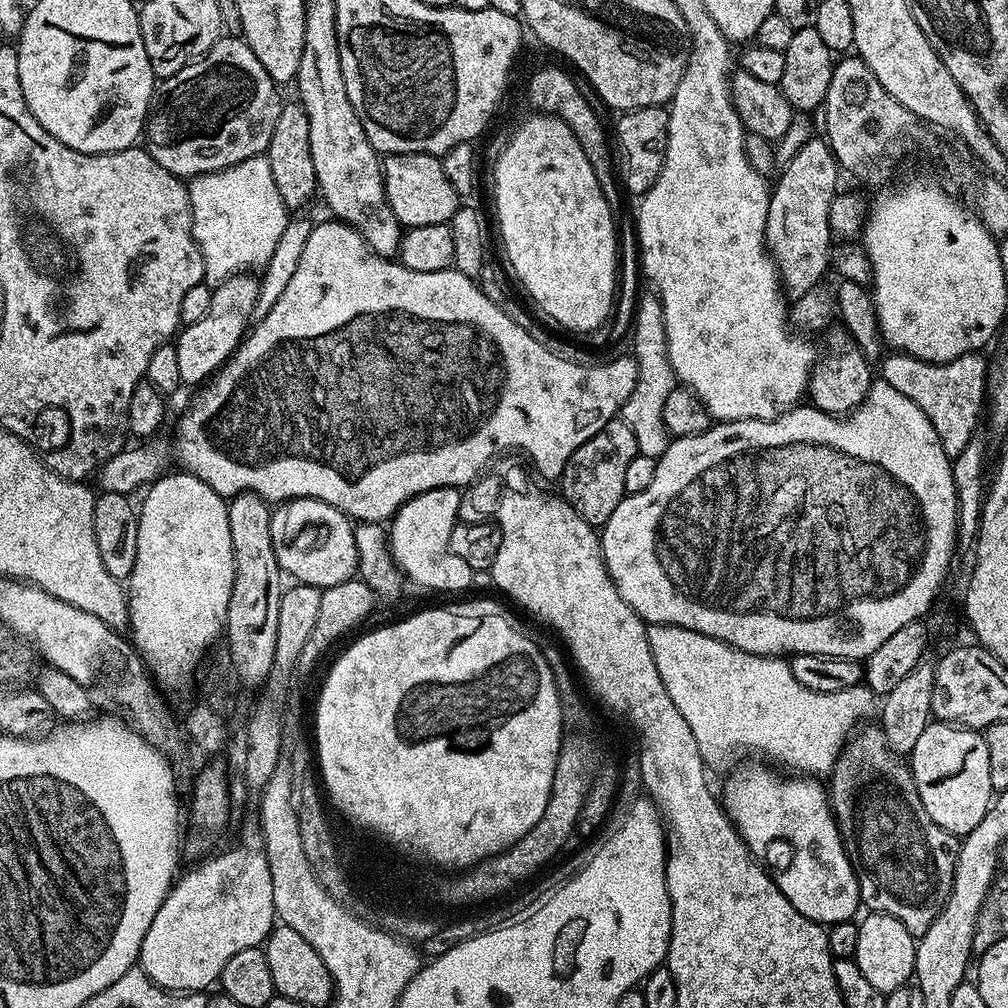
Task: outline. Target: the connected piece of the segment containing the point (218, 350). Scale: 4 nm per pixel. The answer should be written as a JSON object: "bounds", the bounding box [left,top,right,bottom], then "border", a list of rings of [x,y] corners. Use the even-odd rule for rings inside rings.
{"bounds":[174,274,259,385],"border":[[[252,274],[232,276],[226,282],[219,284],[217,288],[212,289],[210,310],[206,310],[205,316],[198,322],[187,325],[183,329],[184,336],[182,332],[174,340],[174,347],[178,354],[178,374],[181,385],[203,385],[209,377],[223,368],[229,356],[240,347],[241,340],[244,339],[253,323],[252,311],[259,289],[259,279]],[[239,284],[244,292],[238,293],[237,296],[228,296],[231,294],[232,288],[238,287]]]}

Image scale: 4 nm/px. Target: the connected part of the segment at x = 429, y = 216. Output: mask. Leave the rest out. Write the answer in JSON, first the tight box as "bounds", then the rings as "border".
{"bounds":[382,152,461,229],"border":[[[393,152],[383,157],[382,163],[384,196],[390,210],[394,210],[396,221],[405,229],[449,223],[456,209],[461,207],[460,195],[450,186],[441,157],[421,152]]]}

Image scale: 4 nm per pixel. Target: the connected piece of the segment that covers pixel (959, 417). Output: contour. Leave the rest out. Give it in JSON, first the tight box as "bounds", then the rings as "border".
{"bounds":[878,350,989,458],"border":[[[892,350],[887,354],[889,356],[881,362],[880,368],[878,364],[879,379],[894,386],[898,394],[906,394],[906,398],[930,418],[930,426],[934,426],[934,434],[938,434],[938,442],[949,458],[962,454],[966,442],[977,435],[976,422],[979,418],[981,421],[986,408],[989,365],[983,355],[959,356],[945,364],[935,364],[905,352]]]}

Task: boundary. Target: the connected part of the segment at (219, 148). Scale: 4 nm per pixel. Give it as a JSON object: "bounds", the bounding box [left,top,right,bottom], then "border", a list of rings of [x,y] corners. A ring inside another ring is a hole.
{"bounds":[142,35,282,178],"border":[[[221,35],[220,39],[214,42],[214,46],[210,46],[210,50],[204,53],[199,60],[192,61],[191,64],[188,64],[182,70],[178,70],[178,74],[167,77],[161,84],[164,85],[161,88],[159,85],[158,91],[155,93],[152,101],[152,107],[148,109],[148,119],[145,123],[142,136],[145,141],[148,139],[146,141],[148,153],[166,170],[170,170],[170,174],[181,178],[201,176],[207,172],[217,172],[223,168],[229,168],[246,158],[254,158],[255,156],[267,153],[270,134],[274,134],[274,122],[278,122],[278,114],[282,107],[282,99],[280,100],[281,89],[270,78],[270,74],[266,74],[266,66],[262,66],[262,62],[258,58],[254,58],[252,45],[246,43],[239,35]]]}

